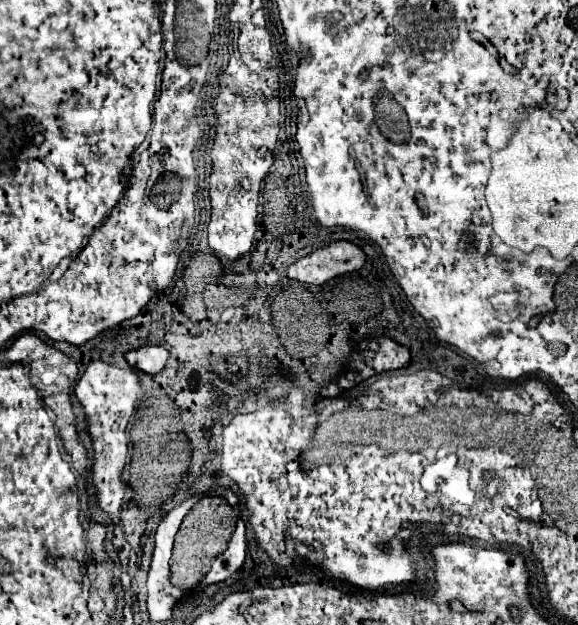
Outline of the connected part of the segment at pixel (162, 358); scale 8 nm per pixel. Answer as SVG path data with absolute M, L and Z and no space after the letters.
M142 346L126 354L128 364L134 370L142 370L146 374L160 374L168 362L168 350L162 346Z

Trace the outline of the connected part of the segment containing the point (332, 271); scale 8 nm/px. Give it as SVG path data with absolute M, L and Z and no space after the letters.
M332 242L320 248L288 268L288 278L304 284L324 284L334 276L342 276L360 270L366 262L364 252L352 242Z

